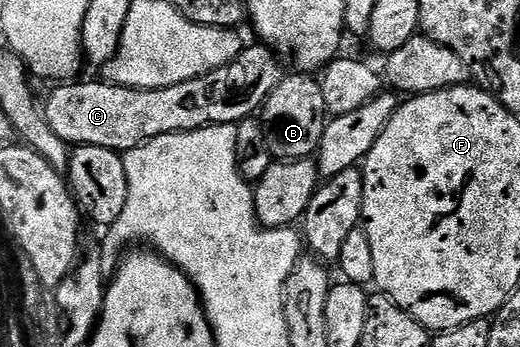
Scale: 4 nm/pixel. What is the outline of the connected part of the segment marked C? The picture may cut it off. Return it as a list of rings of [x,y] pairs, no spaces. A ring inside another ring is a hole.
[[[245,45],[233,62],[214,68],[214,72],[166,88],[135,90],[129,86],[113,86],[107,80],[72,80],[57,85],[48,102],[46,98],[50,128],[72,148],[97,146],[127,152],[158,136],[241,122],[263,107],[282,77],[281,59],[276,51],[270,46],[255,45]]]

